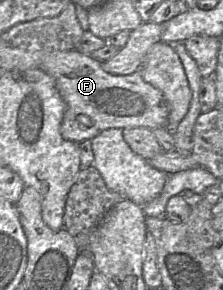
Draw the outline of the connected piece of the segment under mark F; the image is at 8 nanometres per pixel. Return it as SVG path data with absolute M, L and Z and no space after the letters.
M77 50L54 51L44 58L39 68L54 79L65 102L60 127L65 140L81 143L110 128L146 127L153 130L167 127L169 110L164 95L143 80L141 69L131 75L113 75L106 72L101 63Z

